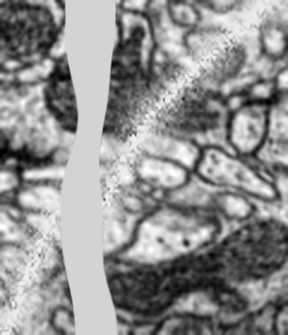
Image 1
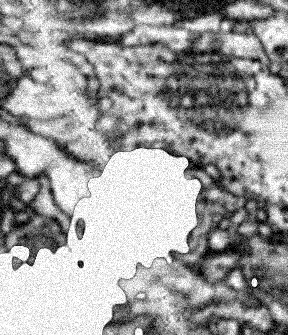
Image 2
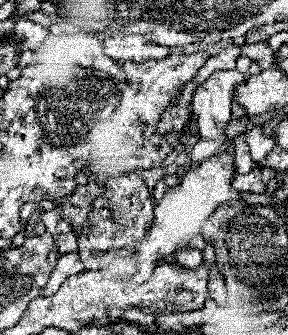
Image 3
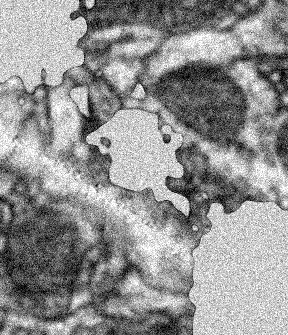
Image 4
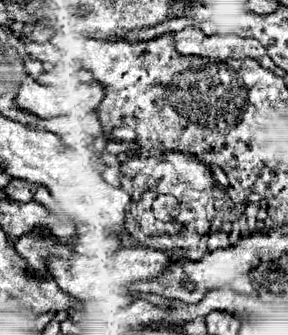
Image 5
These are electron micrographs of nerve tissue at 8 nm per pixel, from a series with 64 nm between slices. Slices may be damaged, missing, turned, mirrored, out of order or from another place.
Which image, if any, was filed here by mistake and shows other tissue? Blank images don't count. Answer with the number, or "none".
1

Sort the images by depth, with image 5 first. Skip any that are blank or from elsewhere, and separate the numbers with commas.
5, 2, 3, 4

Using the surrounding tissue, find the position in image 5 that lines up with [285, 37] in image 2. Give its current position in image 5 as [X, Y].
[285, 38]

